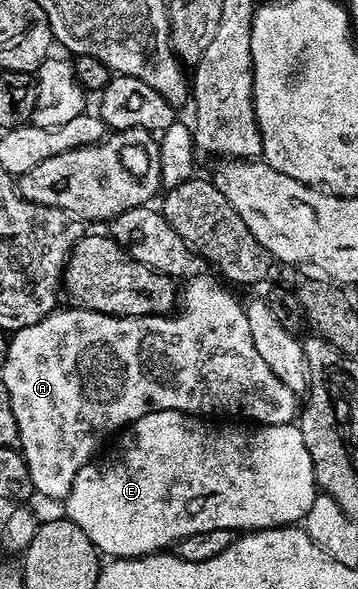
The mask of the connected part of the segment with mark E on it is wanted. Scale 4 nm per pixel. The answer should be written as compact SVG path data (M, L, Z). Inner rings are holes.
M155 410L134 420L129 426L125 426L123 430L119 431L118 437L111 443L111 446L112 451L109 454L101 453L99 457L87 462L80 469L78 476L74 476L74 484L70 488L68 497L62 502L63 513L66 517L74 524L78 524L78 528L82 528L82 532L86 532L86 536L90 536L97 551L109 559L143 558L146 554L164 552L173 544L181 542L186 536L194 536L194 532L214 532L214 528L226 528L237 532L288 528L304 519L306 512L310 512L310 504L314 504L318 493L310 452L306 448L306 440L302 440L299 425L292 422L274 424L273 426L213 424L195 414L183 414L177 410Z

